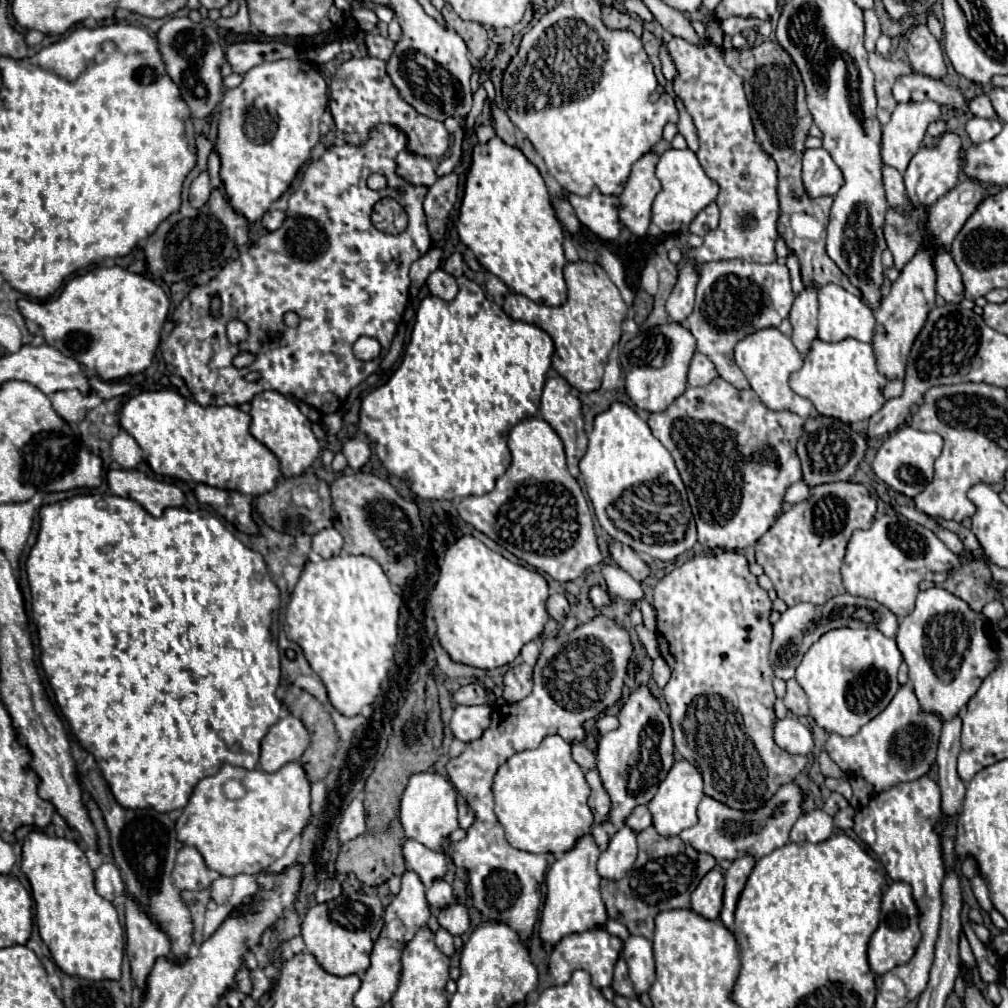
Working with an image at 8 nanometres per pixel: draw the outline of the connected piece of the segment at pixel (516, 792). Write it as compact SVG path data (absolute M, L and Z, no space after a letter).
M558 734L546 736L538 748L524 750L506 760L506 764L502 764L494 776L492 792L494 792L494 812L498 816L498 822L504 826L506 840L518 850L536 854L550 852L558 856L562 852L568 852L580 836L590 832L592 826L592 810L588 806L590 786L584 780L582 768L578 768L578 764L574 764L570 756L570 742L566 742Z

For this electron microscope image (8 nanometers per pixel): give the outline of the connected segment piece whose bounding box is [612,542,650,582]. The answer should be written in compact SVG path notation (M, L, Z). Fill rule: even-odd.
M614 542L614 546L612 546L612 558L616 560L616 564L620 568L624 568L638 582L648 578L648 574L650 574L650 568L644 564L644 560L630 546Z

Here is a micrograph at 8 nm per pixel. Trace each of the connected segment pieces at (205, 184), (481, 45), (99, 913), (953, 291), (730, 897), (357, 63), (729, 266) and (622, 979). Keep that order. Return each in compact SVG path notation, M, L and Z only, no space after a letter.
M200 172L190 184L190 204L194 208L202 208L210 198L210 178L208 172Z
M446 4L446 6L442 8L442 16L444 16L448 28L456 30L456 32L466 40L466 46L468 46L470 54L472 54L474 58L482 60L484 54L486 54L486 50L488 50L488 32L484 30L484 26L478 24L478 22L466 22L466 20L462 20L462 18L450 8L450 4Z
M30 832L22 850L22 870L30 880L32 898L36 902L36 924L44 944L50 948L54 962L68 976L84 980L118 980L122 974L124 930L112 902L102 900L94 890L94 870L88 866L84 850L66 838L50 838L44 832Z
M948 250L936 256L936 292L946 302L962 302L962 276Z
M746 854L738 860L732 862L732 866L724 872L724 880L726 880L726 888L724 888L724 906L722 906L722 912L718 916L718 920L728 928L732 930L734 928L734 910L736 910L736 902L738 902L738 896L752 872L752 866L754 866L754 856Z
M366 56L342 62L330 82L328 106L336 122L336 136L346 144L362 146L368 140L370 130L376 128L376 124L386 122L406 134L406 150L412 154L424 158L442 158L450 146L450 132L444 128L444 124L414 112L414 108L410 108L410 104L398 96L398 90L386 72L386 62L378 58Z
M746 260L710 262L700 266L696 306L686 318L686 326L698 342L698 352L716 366L720 378L742 390L750 388L750 384L734 362L734 346L756 330L778 328L780 322L788 318L792 302L794 292L784 264L754 264Z
M620 956L620 958L616 960L616 964L614 964L612 988L614 988L614 992L618 992L618 994L622 994L622 996L628 996L628 998L634 998L634 996L636 996L634 986L632 986L632 982L630 982L630 978L628 978L626 962L624 962L622 956Z

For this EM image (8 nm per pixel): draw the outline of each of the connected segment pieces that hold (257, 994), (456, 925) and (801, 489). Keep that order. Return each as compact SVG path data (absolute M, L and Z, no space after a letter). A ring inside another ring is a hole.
M256 968L256 970L252 970L252 984L254 984L254 990L250 996L258 1002L270 990L270 980L264 976L264 972L260 968Z
M452 904L452 906L444 908L444 910L440 910L438 924L440 924L440 928L448 930L452 936L464 934L468 930L468 926L470 926L468 910L462 904Z
M796 482L796 484L792 484L788 490L786 490L786 500L784 502L788 502L788 504L798 504L798 502L802 502L802 500L806 500L808 498L808 486L804 484L804 482Z

